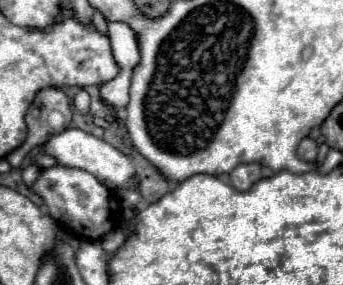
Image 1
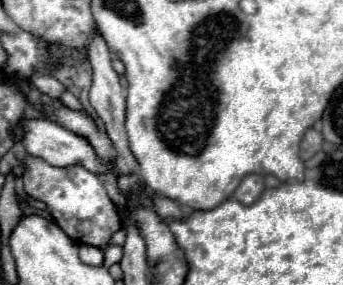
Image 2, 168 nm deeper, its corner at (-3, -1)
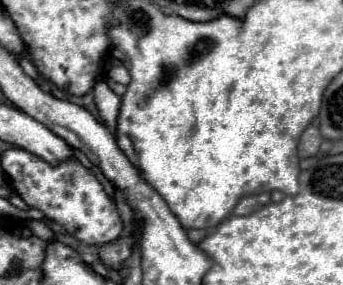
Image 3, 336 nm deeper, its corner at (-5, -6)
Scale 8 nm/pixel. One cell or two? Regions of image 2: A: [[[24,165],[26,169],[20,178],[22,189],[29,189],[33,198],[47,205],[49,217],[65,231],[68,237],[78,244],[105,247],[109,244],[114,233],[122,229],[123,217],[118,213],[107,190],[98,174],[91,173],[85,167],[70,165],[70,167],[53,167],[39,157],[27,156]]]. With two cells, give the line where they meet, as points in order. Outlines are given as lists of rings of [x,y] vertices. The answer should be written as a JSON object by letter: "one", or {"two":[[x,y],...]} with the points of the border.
{"A":"one"}

